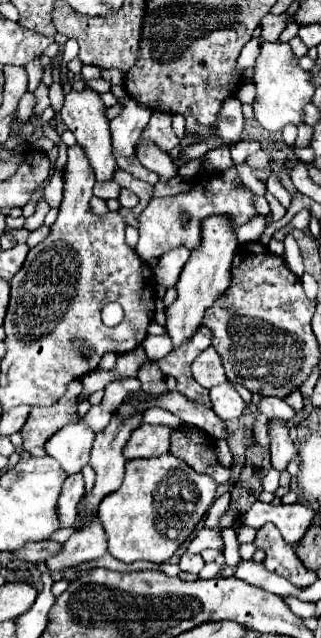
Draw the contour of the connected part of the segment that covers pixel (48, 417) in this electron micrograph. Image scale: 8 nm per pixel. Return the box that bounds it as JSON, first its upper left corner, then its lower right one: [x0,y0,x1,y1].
[21,381,81,457]

